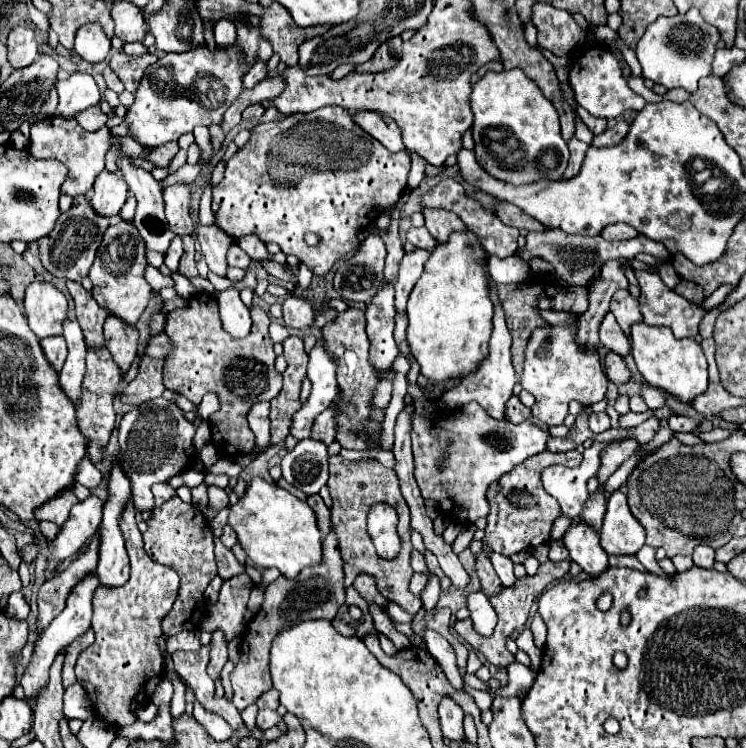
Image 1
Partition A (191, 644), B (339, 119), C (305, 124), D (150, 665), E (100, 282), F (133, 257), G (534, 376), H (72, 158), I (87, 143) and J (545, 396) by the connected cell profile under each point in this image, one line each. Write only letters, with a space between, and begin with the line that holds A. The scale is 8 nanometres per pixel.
A
B C
D
E F
G J
H I

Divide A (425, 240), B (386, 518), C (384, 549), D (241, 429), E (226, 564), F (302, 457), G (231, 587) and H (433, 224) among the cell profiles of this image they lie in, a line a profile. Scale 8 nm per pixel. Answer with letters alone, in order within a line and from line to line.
A
B C
D
E
F
G
H

